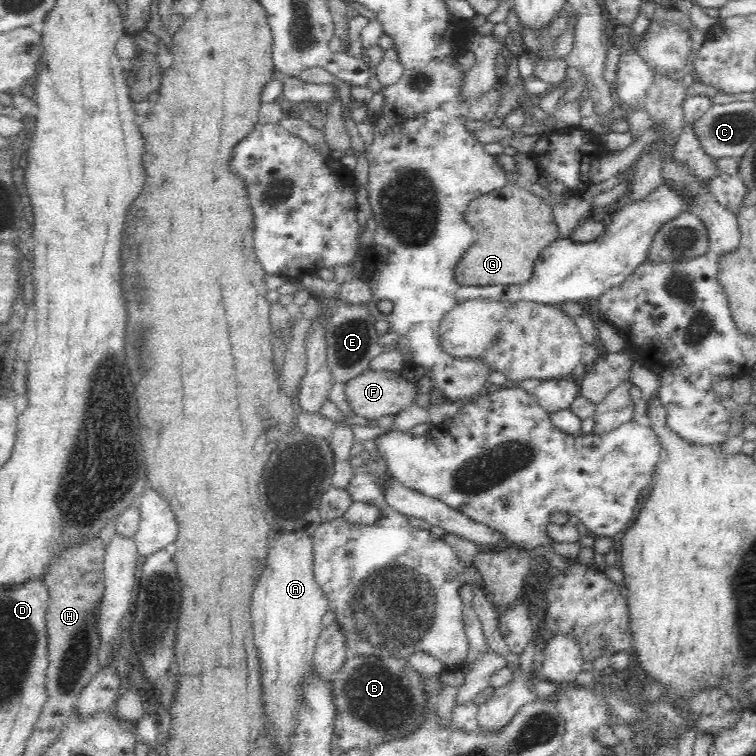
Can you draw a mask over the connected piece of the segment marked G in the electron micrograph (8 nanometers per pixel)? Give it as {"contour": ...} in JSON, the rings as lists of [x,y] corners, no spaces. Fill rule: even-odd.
{"contour":[[[507,183],[495,191],[477,196],[470,202],[465,218],[478,233],[478,240],[457,267],[457,282],[463,286],[491,287],[528,282],[532,279],[538,256],[553,244],[554,240],[560,239],[560,229],[554,216],[552,201],[536,196],[532,191],[520,188],[516,184]]]}

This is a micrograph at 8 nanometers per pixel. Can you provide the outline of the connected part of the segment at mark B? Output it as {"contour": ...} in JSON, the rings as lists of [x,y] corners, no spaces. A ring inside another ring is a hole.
{"contour":[[[351,653],[341,664],[339,670],[332,676],[334,703],[336,703],[337,719],[334,730],[334,747],[345,751],[350,748],[368,748],[371,752],[380,746],[384,740],[400,738],[416,730],[423,719],[423,706],[425,696],[421,691],[421,679],[414,667],[410,666],[404,658],[394,656],[376,656],[366,653]]]}

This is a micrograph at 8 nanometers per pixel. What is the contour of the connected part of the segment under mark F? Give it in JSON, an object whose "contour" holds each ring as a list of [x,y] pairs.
{"contour":[[[406,367],[399,370],[371,370],[368,368],[346,384],[344,397],[341,400],[349,402],[354,414],[367,418],[373,423],[382,416],[390,416],[390,414],[396,414],[396,412],[412,406],[414,398],[418,396],[418,390],[420,390],[418,381]]]}

